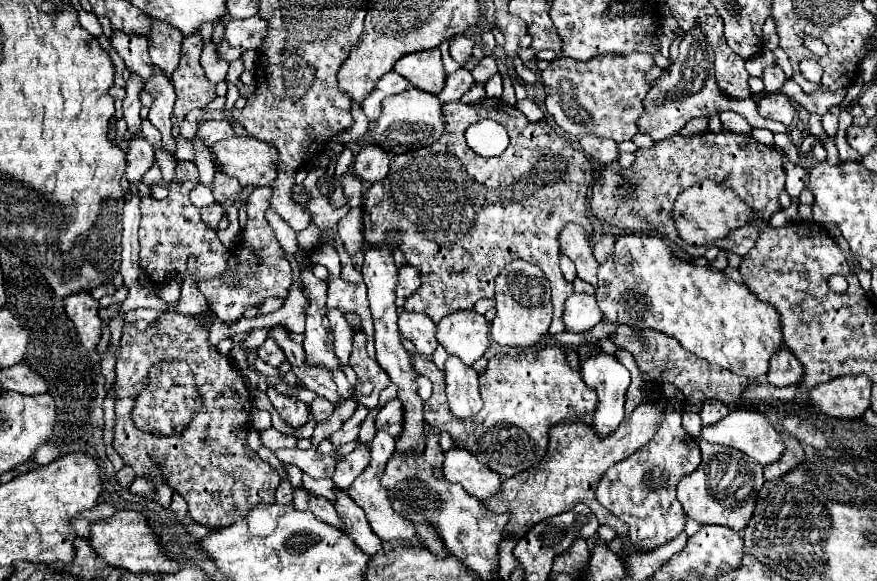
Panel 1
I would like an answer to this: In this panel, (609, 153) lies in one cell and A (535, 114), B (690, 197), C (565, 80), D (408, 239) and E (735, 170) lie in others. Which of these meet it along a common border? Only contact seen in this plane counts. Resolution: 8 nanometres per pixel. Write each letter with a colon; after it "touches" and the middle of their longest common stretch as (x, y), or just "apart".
A: apart
B: apart
C: touches (599, 135)
D: touches (586, 155)
E: touches (606, 164)

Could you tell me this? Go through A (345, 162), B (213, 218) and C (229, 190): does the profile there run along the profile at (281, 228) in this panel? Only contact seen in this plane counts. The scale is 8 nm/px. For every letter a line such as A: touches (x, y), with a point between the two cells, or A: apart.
A: apart
B: apart
C: apart

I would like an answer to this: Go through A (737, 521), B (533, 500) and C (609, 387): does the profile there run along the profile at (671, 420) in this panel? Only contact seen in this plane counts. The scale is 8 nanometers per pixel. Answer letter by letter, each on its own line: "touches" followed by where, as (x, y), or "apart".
A: touches (687, 476)
B: touches (621, 460)
C: apart

